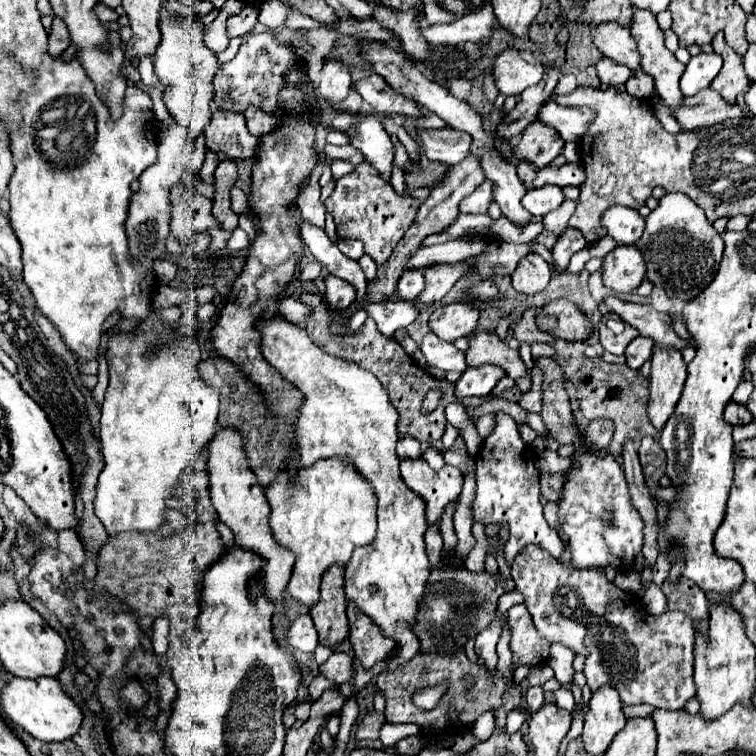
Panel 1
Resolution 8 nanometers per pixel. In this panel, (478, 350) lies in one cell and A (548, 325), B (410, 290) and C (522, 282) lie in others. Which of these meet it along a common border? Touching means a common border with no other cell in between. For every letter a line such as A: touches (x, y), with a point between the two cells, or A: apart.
A: apart
B: apart
C: apart

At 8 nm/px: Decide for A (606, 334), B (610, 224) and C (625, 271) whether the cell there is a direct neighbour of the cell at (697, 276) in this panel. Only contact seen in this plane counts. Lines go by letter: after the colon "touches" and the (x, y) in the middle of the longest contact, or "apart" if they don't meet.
A: apart
B: touches (643, 230)
C: touches (642, 258)

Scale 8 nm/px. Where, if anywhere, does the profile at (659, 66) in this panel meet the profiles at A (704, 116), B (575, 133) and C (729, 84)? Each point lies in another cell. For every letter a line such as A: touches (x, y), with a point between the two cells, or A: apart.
A: touches (680, 104)
B: apart
C: apart

